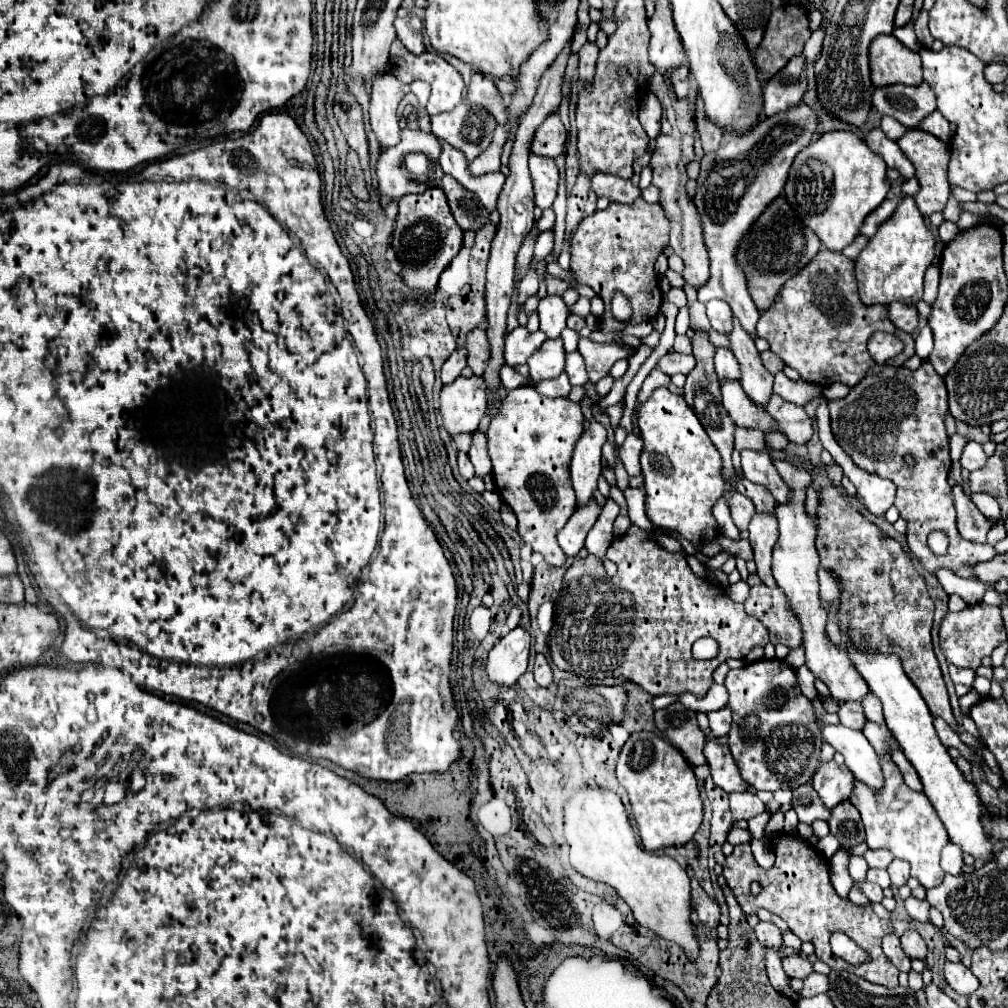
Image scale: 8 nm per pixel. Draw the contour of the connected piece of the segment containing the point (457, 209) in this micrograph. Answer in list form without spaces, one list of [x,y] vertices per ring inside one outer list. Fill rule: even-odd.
[[[442,176],[442,190],[448,198],[450,210],[454,214],[454,220],[462,230],[480,230],[488,222],[488,212],[480,204],[478,196],[466,190],[462,184],[456,184],[452,176]]]

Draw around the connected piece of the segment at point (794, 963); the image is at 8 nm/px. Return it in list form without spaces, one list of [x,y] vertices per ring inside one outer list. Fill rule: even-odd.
[[[800,954],[786,956],[786,958],[782,960],[782,968],[784,968],[784,972],[786,972],[790,978],[804,978],[804,976],[808,976],[810,972],[814,972],[814,970],[812,970],[812,964],[810,964],[804,956],[800,956]]]

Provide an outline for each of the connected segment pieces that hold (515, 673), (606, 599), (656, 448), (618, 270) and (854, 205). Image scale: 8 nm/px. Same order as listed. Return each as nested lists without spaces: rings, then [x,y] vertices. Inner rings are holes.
[[[520,626],[506,634],[488,654],[486,674],[498,686],[514,686],[528,666],[530,636]]]
[[[632,526],[624,536],[620,538],[614,538],[614,542],[610,544],[610,548],[606,550],[606,560],[598,560],[594,556],[588,556],[584,558],[582,562],[572,562],[572,566],[566,570],[566,576],[564,576],[564,584],[562,584],[562,590],[556,598],[556,606],[554,606],[554,626],[552,626],[552,632],[550,632],[550,656],[552,656],[552,662],[560,668],[560,670],[566,670],[566,672],[572,672],[572,674],[580,674],[580,676],[586,676],[586,678],[596,678],[596,680],[602,680],[606,676],[610,678],[626,678],[630,682],[636,682],[640,684],[646,692],[650,692],[652,696],[660,696],[660,694],[682,694],[682,692],[690,692],[698,698],[704,698],[708,688],[712,686],[712,672],[722,664],[726,662],[728,658],[744,658],[750,648],[754,646],[766,646],[768,644],[768,630],[764,628],[764,624],[760,624],[758,618],[754,616],[748,616],[744,612],[744,606],[742,604],[736,604],[732,602],[732,598],[728,596],[726,588],[724,586],[716,586],[700,576],[696,576],[688,562],[686,562],[686,556],[682,552],[666,552],[662,548],[658,548],[652,538],[650,538],[650,532],[644,532],[640,530],[638,526]],[[702,636],[712,636],[714,640],[718,640],[720,644],[720,652],[716,658],[712,660],[694,660],[692,656],[692,644],[702,638]]]
[[[656,388],[638,408],[638,428],[644,440],[640,454],[646,514],[660,528],[672,528],[690,542],[714,540],[718,534],[712,506],[720,498],[720,454],[682,396]]]
[[[636,198],[634,204],[618,204],[612,202],[606,210],[596,210],[592,216],[584,218],[578,226],[578,230],[572,236],[572,260],[570,260],[570,268],[576,274],[576,280],[580,284],[590,286],[606,304],[606,312],[604,312],[604,322],[602,322],[602,332],[612,332],[618,328],[625,328],[626,324],[616,322],[616,318],[610,312],[610,300],[612,294],[616,290],[620,290],[622,294],[628,296],[630,304],[632,304],[632,318],[630,324],[642,324],[652,320],[658,312],[660,312],[660,304],[662,304],[662,290],[658,286],[658,276],[654,272],[654,262],[656,258],[666,250],[668,246],[668,232],[670,232],[670,220],[664,216],[664,210],[660,204],[648,204],[642,198]]]
[[[826,132],[810,142],[794,160],[784,196],[802,224],[812,230],[824,248],[842,252],[860,234],[864,218],[876,210],[890,190],[884,160],[854,132]]]

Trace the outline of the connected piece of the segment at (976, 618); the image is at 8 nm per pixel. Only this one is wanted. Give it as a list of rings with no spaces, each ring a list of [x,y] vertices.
[[[974,604],[960,612],[948,612],[940,624],[940,648],[946,660],[960,668],[976,670],[980,666],[980,660],[984,656],[990,656],[1002,640],[1006,640],[1006,632],[1004,622],[1000,620],[1000,608],[996,606]]]

